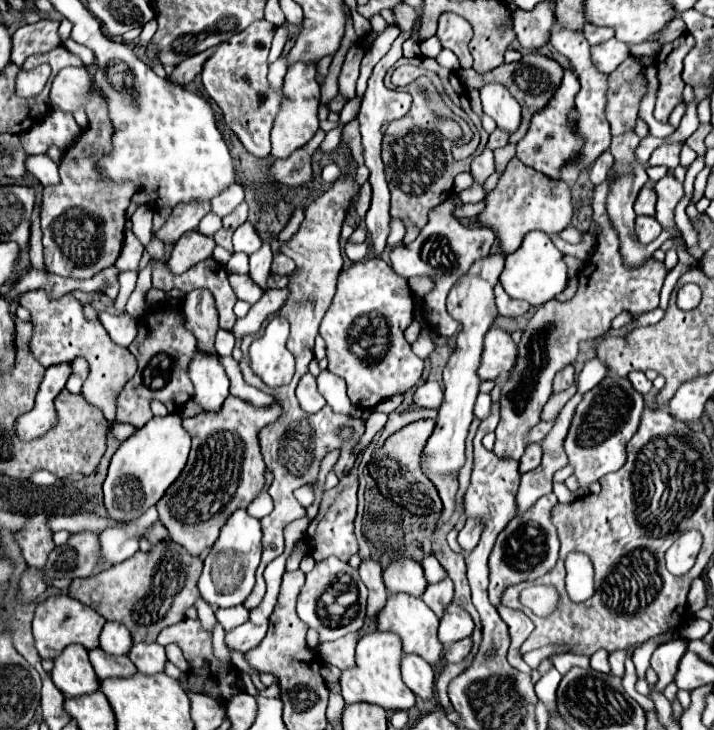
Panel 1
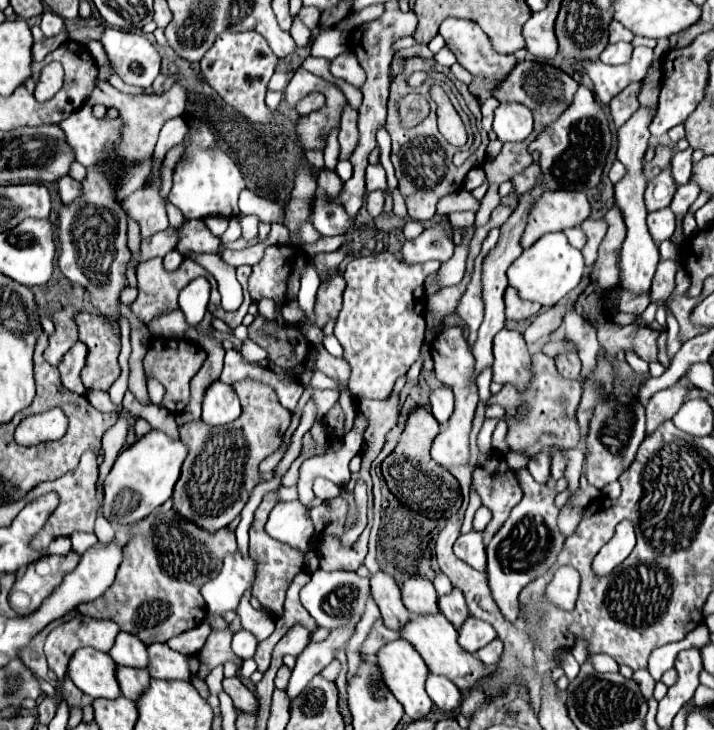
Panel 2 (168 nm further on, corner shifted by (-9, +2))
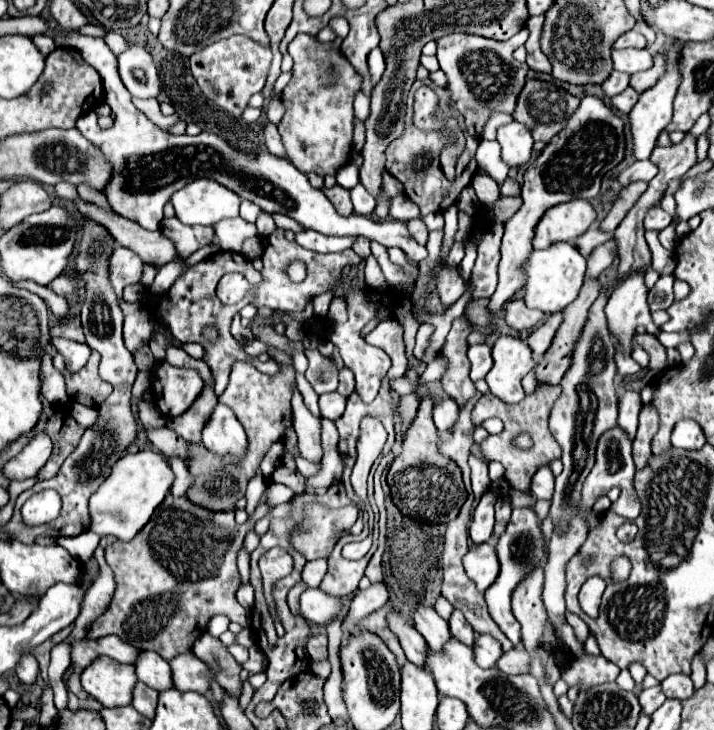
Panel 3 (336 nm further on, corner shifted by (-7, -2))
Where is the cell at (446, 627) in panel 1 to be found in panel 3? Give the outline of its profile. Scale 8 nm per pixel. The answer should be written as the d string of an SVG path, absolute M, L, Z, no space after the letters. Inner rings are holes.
M476 634L474 640L474 662L480 668L492 668L498 662L498 656L502 656L500 642L488 634Z

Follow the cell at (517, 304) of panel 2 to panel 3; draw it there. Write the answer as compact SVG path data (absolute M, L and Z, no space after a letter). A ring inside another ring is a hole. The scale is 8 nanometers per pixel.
M512 300L506 306L506 314L504 314L506 324L514 330L528 330L534 324L538 324L540 318L542 318L542 312L530 310L522 300Z

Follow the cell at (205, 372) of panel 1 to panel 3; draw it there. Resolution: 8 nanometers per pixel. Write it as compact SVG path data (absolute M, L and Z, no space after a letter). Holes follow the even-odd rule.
M222 402L216 404L212 416L202 430L202 442L206 448L218 454L242 456L246 450L246 434L236 414Z

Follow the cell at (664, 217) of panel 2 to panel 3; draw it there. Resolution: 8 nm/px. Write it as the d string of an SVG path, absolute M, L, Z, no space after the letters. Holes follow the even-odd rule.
M656 206L656 208L652 208L652 210L646 214L644 228L646 228L646 230L656 230L656 232L660 232L660 230L664 230L670 222L672 222L672 218L670 218L660 206Z

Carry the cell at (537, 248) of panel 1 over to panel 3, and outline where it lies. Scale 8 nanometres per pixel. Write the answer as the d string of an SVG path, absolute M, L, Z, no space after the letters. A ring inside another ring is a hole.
M554 242L546 250L534 250L524 264L526 284L524 284L524 302L528 308L536 308L544 314L558 312L576 300L578 290L582 288L586 270L586 258L568 242Z

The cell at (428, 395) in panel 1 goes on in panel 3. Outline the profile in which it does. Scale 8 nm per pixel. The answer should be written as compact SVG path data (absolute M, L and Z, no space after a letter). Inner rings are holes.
M444 398L434 404L434 424L440 432L450 428L458 420L458 404L452 398Z

